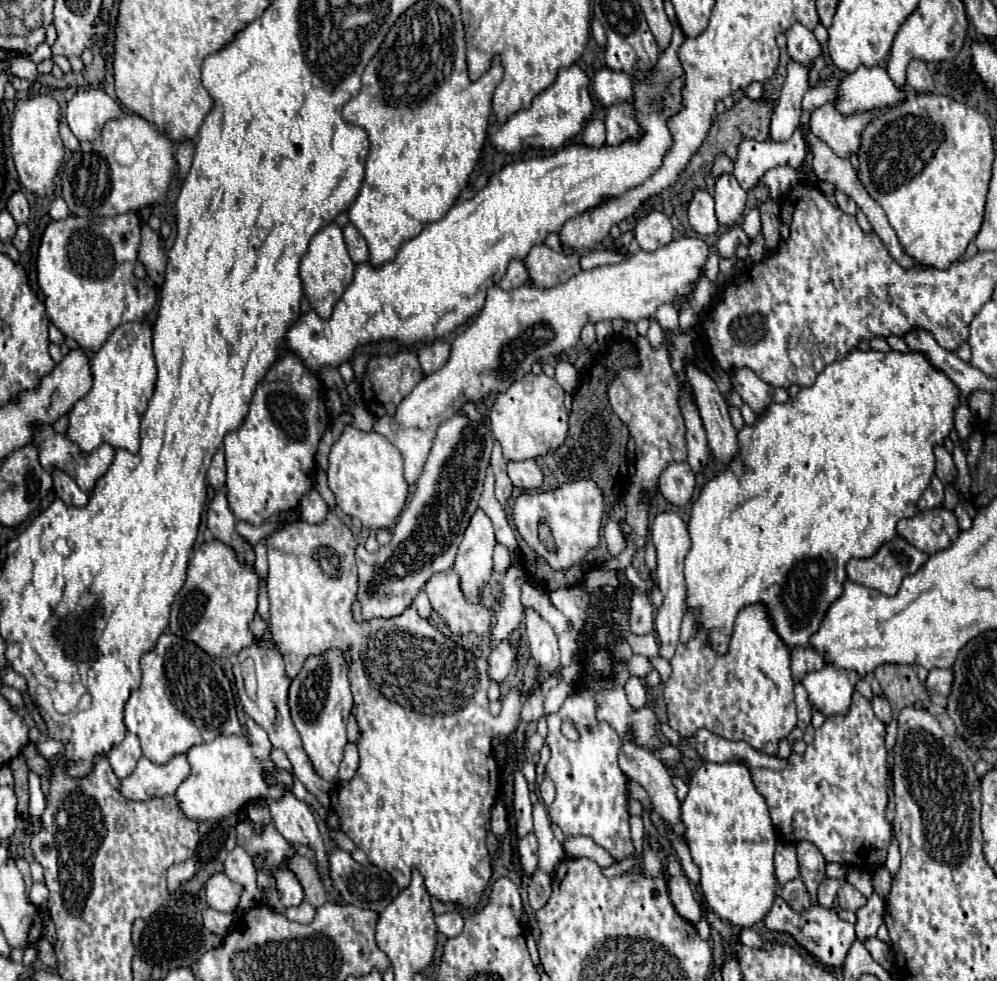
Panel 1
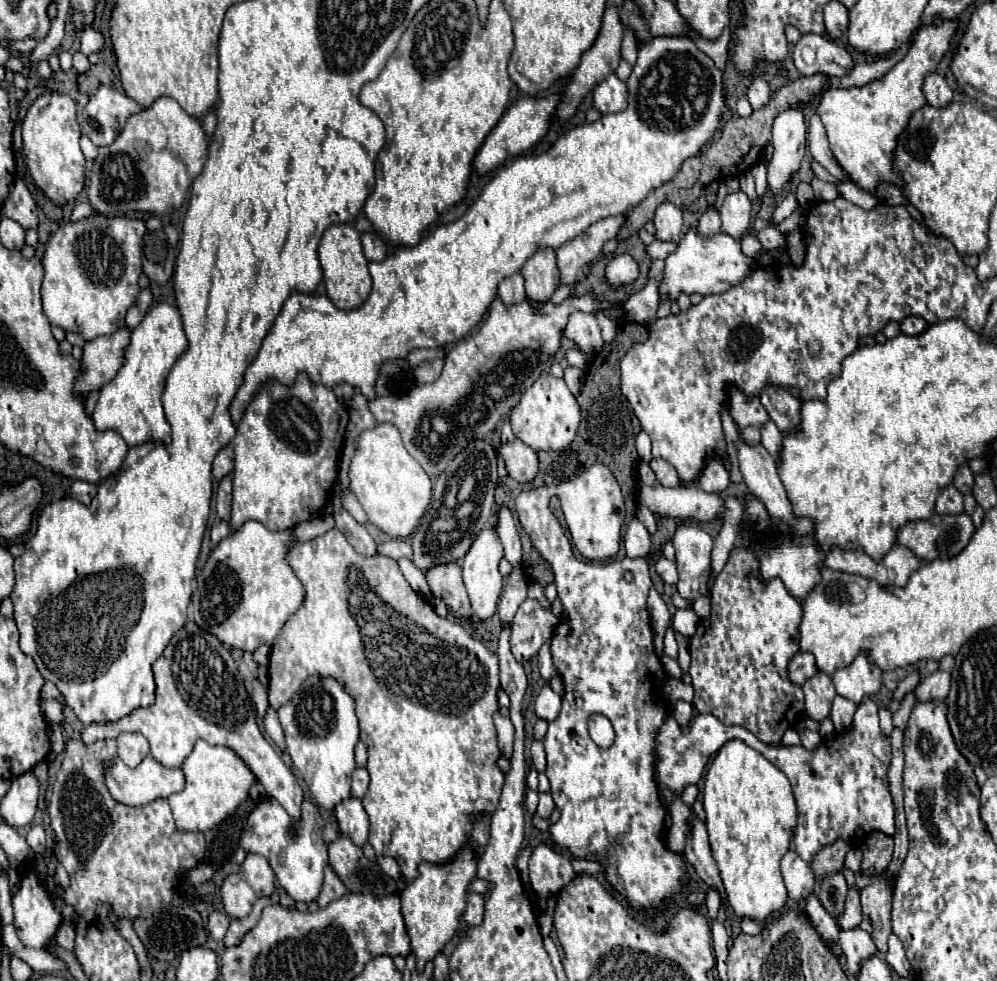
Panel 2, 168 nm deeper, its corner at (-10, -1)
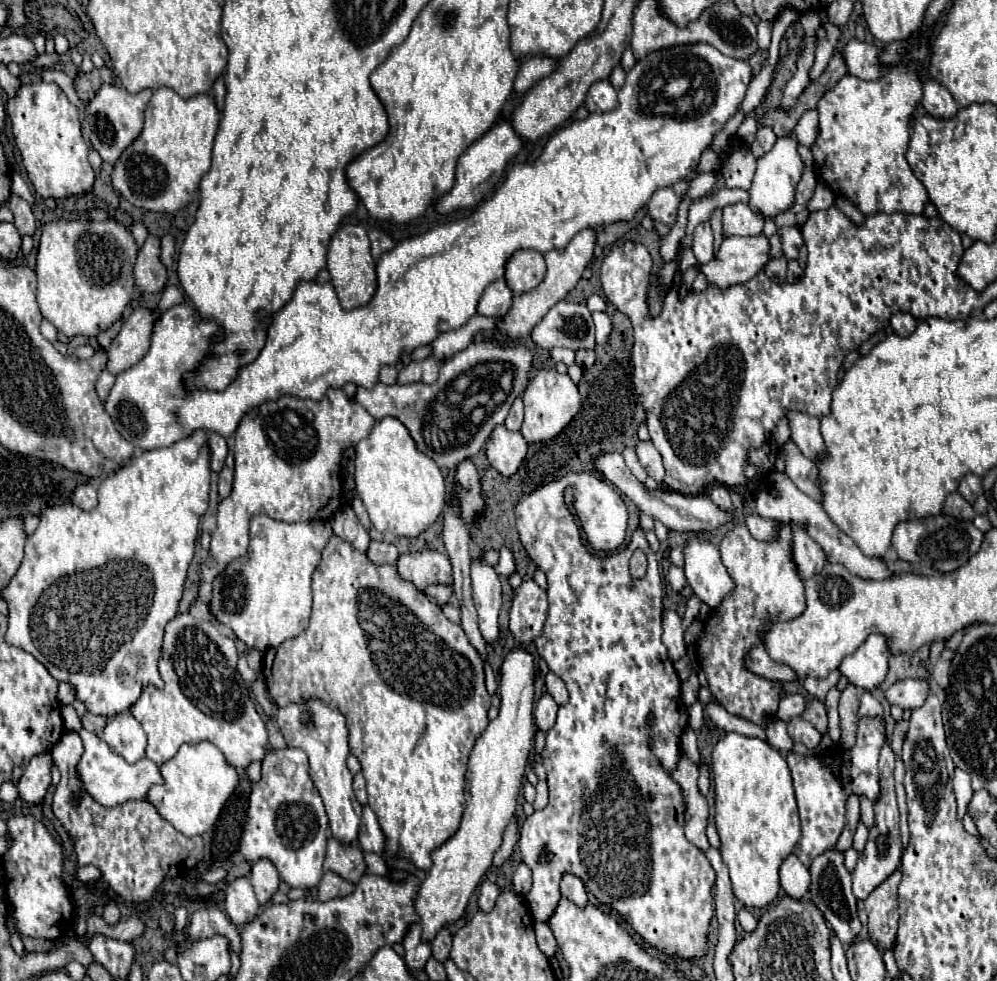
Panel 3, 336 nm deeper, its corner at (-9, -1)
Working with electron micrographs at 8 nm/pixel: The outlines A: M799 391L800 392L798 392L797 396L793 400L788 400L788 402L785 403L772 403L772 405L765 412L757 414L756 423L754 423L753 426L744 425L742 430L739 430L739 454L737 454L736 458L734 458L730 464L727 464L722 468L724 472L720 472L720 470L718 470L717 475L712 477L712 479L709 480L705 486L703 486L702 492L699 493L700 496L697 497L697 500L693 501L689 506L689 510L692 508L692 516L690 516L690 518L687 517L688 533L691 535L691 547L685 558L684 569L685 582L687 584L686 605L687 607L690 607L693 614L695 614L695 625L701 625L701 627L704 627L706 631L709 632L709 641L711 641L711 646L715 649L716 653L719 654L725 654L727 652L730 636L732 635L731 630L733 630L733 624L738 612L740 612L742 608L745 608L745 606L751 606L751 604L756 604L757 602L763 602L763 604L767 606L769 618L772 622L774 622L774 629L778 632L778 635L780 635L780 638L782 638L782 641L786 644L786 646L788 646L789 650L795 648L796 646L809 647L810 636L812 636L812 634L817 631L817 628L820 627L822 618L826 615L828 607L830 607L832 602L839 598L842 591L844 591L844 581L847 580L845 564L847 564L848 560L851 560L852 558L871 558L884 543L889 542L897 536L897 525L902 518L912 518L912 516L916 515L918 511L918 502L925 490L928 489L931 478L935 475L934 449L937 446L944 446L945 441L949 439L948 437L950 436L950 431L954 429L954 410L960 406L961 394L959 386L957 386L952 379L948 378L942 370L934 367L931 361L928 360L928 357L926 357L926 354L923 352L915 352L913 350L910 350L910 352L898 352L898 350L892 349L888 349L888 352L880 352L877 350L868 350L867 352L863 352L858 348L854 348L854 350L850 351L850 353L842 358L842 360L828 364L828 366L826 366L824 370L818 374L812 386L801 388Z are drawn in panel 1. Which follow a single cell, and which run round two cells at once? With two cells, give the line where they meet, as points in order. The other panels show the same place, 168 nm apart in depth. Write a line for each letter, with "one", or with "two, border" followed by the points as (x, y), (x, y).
A: one

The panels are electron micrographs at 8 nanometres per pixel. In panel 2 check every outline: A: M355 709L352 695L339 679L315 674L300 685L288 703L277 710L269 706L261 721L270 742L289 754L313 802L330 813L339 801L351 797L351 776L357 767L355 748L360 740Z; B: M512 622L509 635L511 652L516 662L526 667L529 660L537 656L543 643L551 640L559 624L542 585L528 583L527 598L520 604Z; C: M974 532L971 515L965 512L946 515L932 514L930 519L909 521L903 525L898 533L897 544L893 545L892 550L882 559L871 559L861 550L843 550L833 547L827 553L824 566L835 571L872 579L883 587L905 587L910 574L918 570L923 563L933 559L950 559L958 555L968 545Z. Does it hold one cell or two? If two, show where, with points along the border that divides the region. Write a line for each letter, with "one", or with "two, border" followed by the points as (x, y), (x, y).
A: two, border (277, 710), (276, 713), (287, 750)
B: two, border (527, 598), (532, 597), (542, 607), (550, 610)
C: two, border (897, 544), (907, 546), (923, 562)

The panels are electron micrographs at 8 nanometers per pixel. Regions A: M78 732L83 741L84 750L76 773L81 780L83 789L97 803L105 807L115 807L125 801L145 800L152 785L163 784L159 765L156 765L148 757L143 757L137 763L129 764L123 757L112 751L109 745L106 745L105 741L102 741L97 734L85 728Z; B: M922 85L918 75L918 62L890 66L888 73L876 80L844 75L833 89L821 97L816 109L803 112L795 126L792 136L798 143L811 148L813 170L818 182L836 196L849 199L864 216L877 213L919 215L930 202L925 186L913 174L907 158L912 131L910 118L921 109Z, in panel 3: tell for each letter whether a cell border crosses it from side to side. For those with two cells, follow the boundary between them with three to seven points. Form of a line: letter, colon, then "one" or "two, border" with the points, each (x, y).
A: one
B: two, border (816, 109), (818, 132), (812, 147)

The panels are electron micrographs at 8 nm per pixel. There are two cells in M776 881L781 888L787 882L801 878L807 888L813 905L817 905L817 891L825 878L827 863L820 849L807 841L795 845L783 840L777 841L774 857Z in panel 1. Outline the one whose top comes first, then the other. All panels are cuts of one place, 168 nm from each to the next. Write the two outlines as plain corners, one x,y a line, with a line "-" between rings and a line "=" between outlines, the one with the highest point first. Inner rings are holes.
783,840
777,841
773,862
776,881
780,888
799,877
799,861
795,845
=
797,841
797,860
799,861
799,878
807,888
813,905
817,905
817,891
825,878
827,863
820,849
807,841

